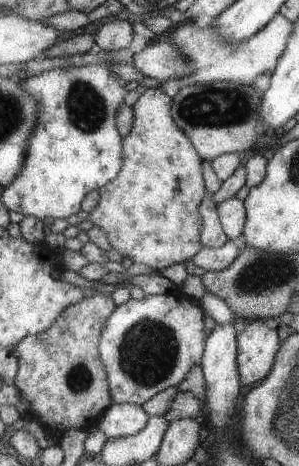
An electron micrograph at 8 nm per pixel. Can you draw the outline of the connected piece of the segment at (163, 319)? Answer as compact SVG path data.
M178 287L164 295L144 295L140 301L128 299L126 303L118 305L110 315L106 329L102 329L102 339L98 343L98 351L102 355L102 363L106 367L110 383L110 405L142 407L142 403L158 391L164 391L166 387L176 387L176 383L180 383L186 377L188 369L194 363L202 363L202 347L206 347L204 337L206 335L202 325L202 311Z

